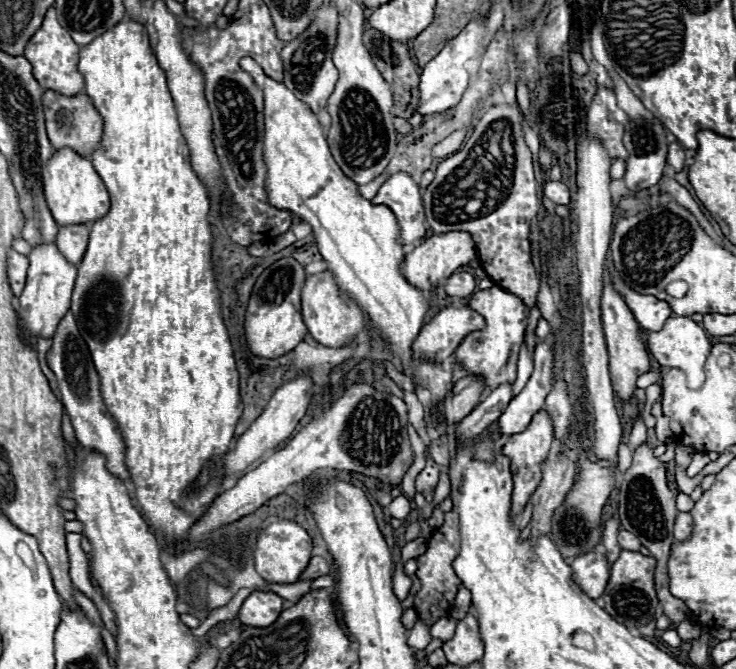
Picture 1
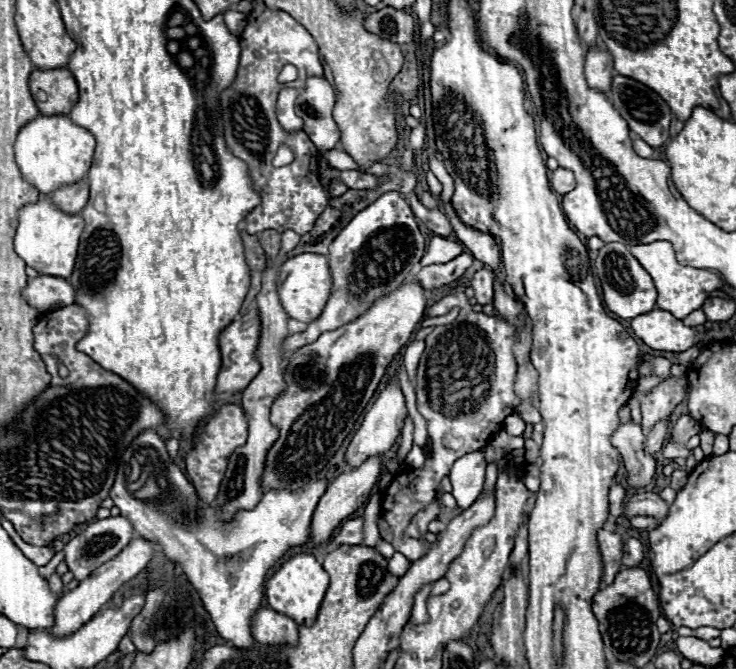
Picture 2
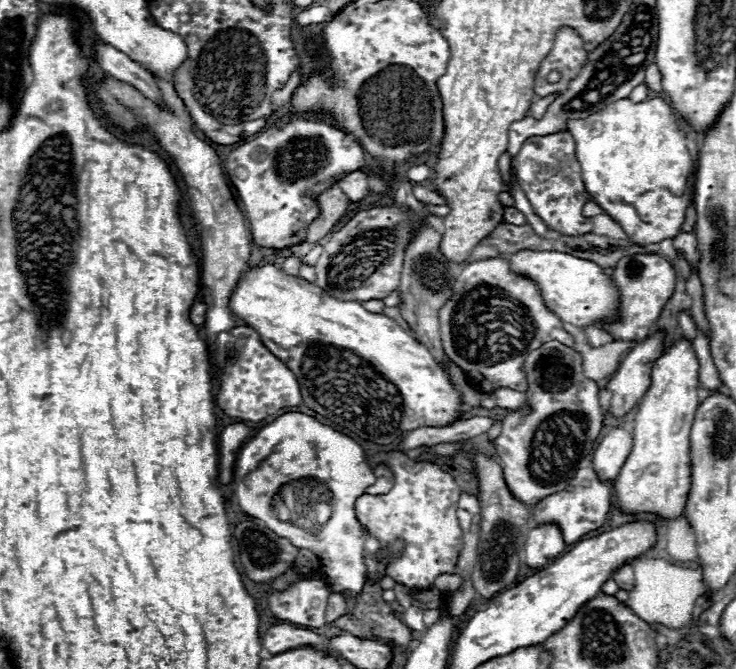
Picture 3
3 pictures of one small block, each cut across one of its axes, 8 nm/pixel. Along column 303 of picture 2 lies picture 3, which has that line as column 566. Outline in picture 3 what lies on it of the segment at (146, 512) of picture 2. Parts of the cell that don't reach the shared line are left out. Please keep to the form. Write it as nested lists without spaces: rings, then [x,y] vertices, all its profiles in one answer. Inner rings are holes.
[[[582,468],[582,470],[578,470],[578,474],[570,482],[570,486],[566,486],[566,490],[556,492],[556,494],[544,498],[542,502],[538,502],[532,510],[532,518],[538,526],[556,524],[562,530],[564,542],[574,544],[576,540],[580,540],[580,536],[588,534],[590,530],[600,528],[606,520],[608,510],[610,510],[610,488],[598,480],[598,476],[592,468]]]

